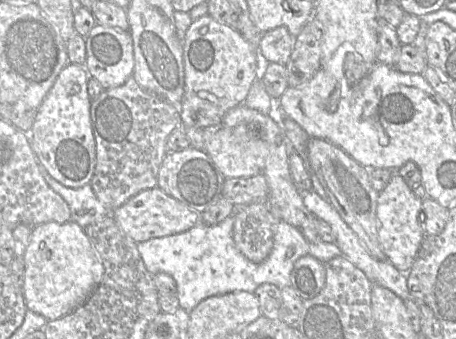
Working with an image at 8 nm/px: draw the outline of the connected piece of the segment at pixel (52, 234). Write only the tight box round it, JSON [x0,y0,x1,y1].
[22,220,104,321]

